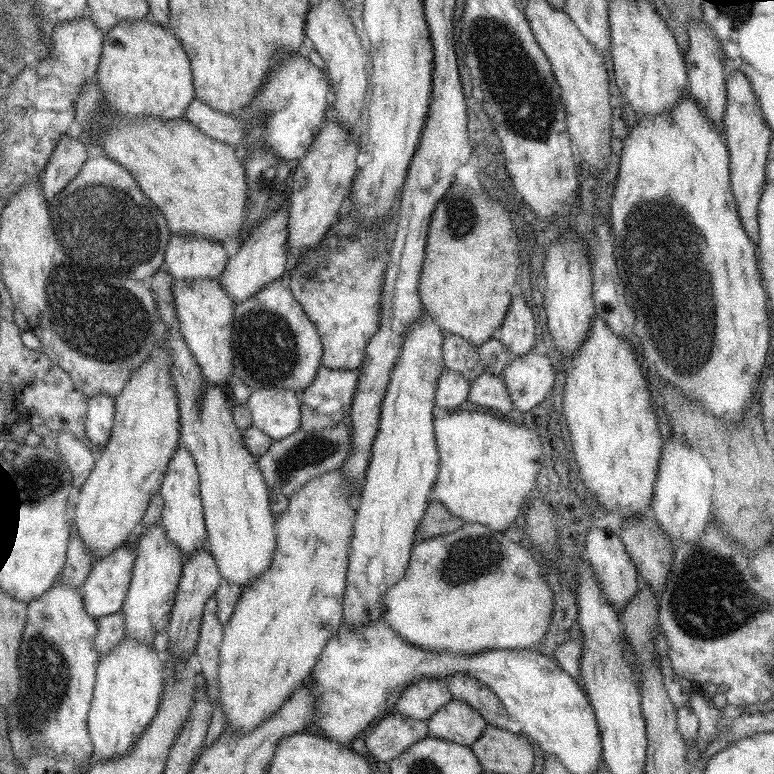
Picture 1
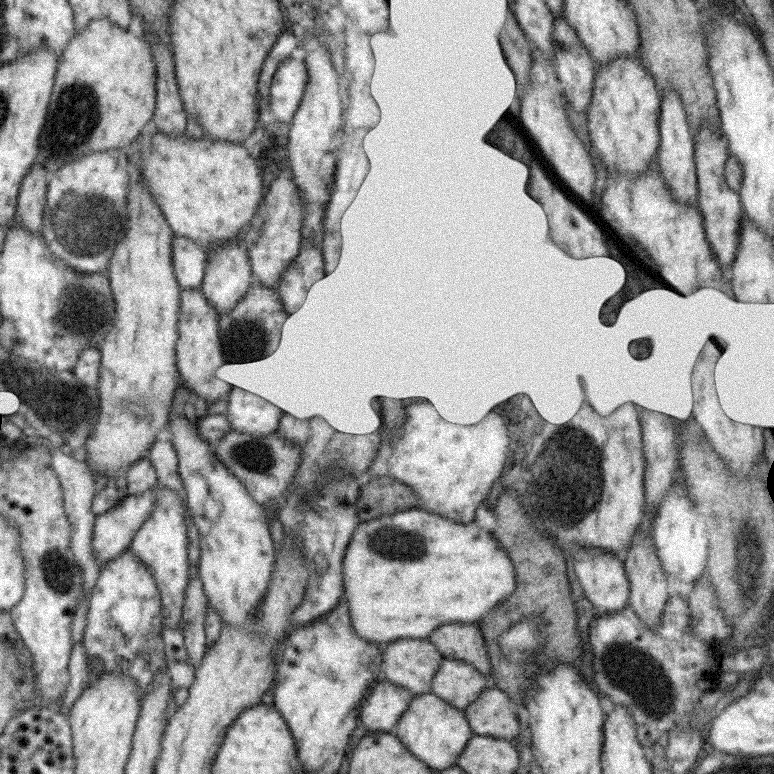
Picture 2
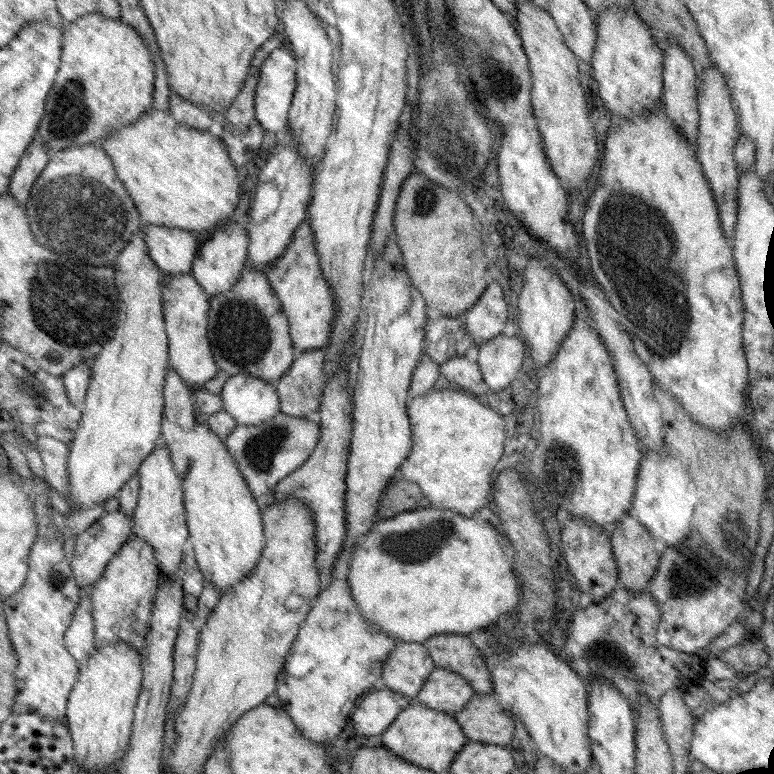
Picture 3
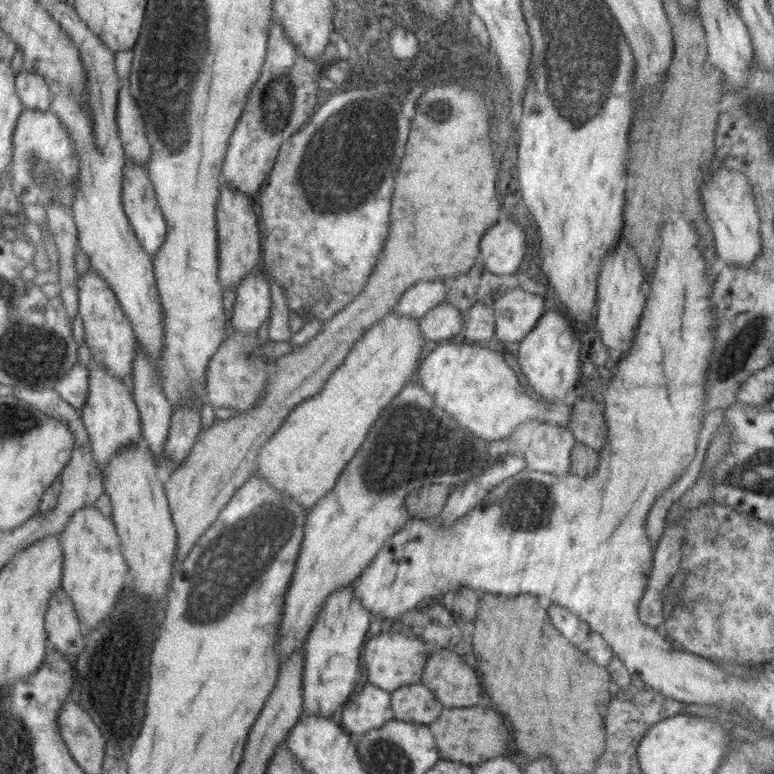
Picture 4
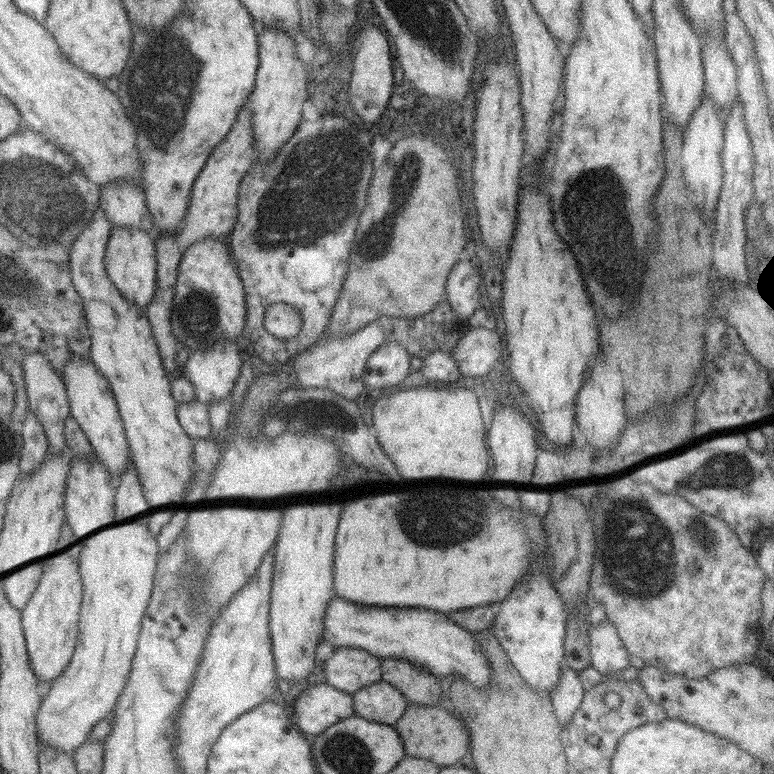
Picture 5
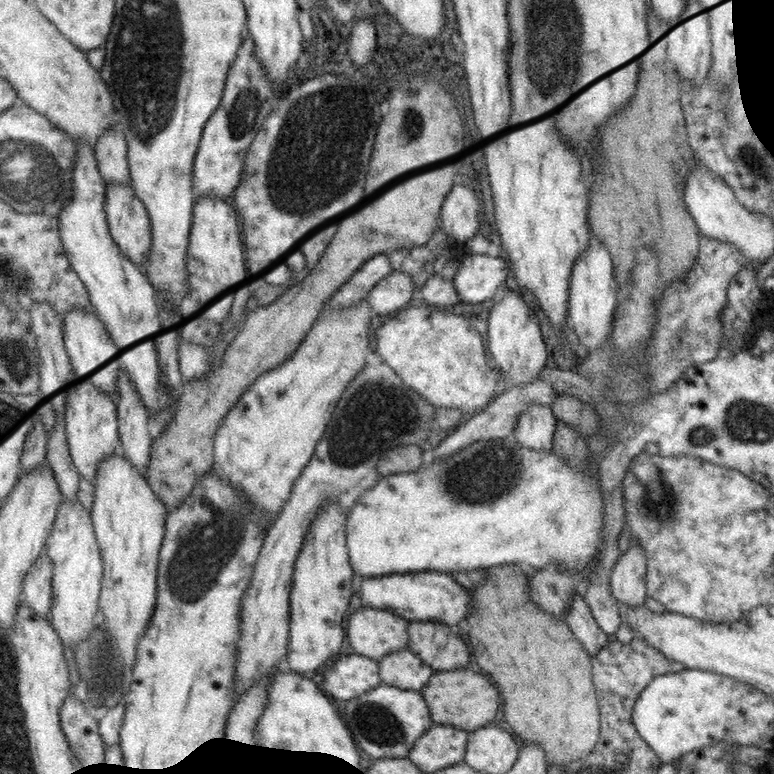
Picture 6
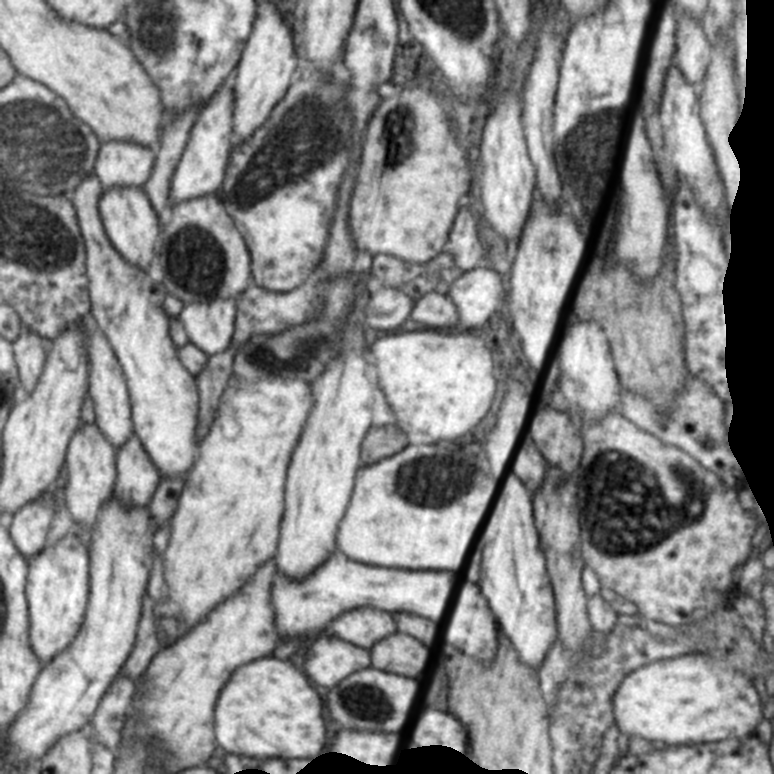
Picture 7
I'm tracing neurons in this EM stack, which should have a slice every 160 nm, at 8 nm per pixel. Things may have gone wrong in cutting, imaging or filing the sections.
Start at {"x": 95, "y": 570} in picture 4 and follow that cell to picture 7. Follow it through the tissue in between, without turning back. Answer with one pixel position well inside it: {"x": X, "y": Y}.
{"x": 58, "y": 589}

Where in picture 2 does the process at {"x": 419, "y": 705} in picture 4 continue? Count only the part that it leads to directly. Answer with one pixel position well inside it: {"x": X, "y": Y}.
{"x": 457, "y": 684}

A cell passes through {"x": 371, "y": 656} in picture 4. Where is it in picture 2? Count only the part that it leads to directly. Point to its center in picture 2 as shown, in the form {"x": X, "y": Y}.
{"x": 412, "y": 664}

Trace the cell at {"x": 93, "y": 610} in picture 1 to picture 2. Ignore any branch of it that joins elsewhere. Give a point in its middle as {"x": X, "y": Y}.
{"x": 112, "y": 531}

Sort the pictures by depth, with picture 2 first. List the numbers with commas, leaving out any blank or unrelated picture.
2, 3, 1, 7, 5, 6, 4

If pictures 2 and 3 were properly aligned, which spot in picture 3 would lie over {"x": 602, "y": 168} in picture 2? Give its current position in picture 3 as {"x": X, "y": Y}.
{"x": 616, "y": 156}

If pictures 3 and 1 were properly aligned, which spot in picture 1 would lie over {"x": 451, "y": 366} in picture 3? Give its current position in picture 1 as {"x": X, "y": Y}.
{"x": 478, "y": 394}

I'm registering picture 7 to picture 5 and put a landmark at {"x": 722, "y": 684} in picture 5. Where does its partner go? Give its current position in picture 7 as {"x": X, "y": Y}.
{"x": 711, "y": 628}

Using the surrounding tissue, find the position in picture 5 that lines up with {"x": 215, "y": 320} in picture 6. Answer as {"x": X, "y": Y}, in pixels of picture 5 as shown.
{"x": 215, "y": 366}

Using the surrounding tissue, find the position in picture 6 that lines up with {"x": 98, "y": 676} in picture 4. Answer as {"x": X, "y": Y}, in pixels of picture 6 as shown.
{"x": 79, "y": 651}

